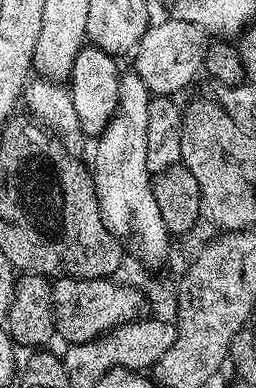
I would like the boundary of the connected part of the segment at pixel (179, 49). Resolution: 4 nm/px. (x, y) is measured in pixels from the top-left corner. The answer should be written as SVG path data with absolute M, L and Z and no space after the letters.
M166 19L157 25L151 24L138 46L132 53L133 72L144 79L144 83L154 95L178 95L194 81L197 73L203 72L202 64L208 44L208 34L195 23Z

